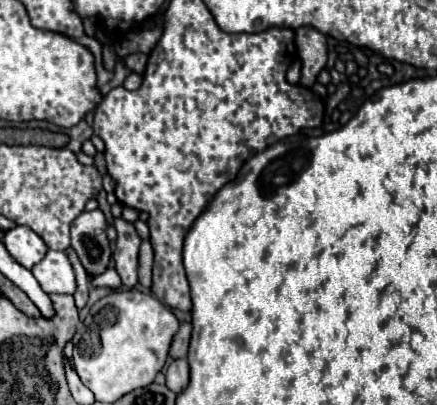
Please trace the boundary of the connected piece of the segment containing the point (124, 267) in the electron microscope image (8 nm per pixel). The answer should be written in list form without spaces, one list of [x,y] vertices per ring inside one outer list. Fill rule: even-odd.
[[[115,218],[113,222],[117,230],[117,242],[115,242],[115,268],[123,280],[123,286],[133,288],[137,284],[137,254],[141,238],[135,230],[135,226],[123,218]]]

